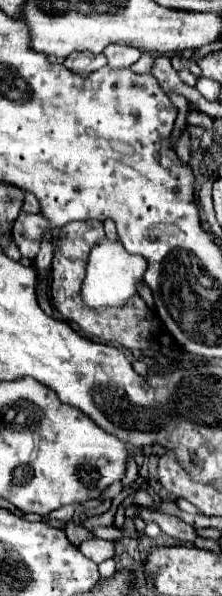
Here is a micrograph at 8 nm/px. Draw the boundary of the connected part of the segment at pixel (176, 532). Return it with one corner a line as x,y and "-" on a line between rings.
135,505
138,509
138,516
143,518
145,522
147,520
153,520
161,526
161,530
165,534
169,534
171,538
175,540
185,540
185,542
193,542
195,540
195,528
191,524
185,524
183,520
175,518
175,516
167,516
167,514
157,514
153,510
147,510
147,508

